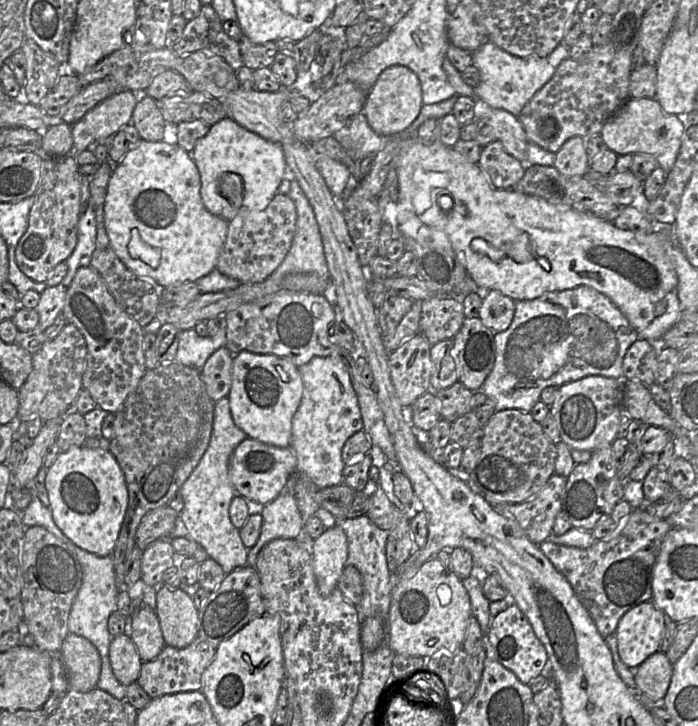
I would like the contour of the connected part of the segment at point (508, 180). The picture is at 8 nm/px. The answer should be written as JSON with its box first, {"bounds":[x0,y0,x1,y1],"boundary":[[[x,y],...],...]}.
{"bounds":[479,140,527,190],"boundary":[[[498,140],[482,148],[479,166],[498,190],[514,190],[527,167],[510,155]]]}

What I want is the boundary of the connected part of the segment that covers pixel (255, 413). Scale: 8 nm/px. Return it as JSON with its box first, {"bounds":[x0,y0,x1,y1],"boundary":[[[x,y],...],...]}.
{"bounds":[228,351,303,448],"boundary":[[[242,351],[232,362],[232,383],[228,395],[234,423],[248,438],[279,448],[290,448],[292,419],[303,395],[299,368],[290,360],[270,354]]]}

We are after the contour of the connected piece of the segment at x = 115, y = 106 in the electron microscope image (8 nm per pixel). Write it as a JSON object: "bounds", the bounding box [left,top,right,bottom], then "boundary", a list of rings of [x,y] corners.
{"bounds":[72,91,137,153],"boundary":[[[132,91],[115,93],[89,110],[72,126],[74,153],[109,140],[132,119],[137,104]]]}

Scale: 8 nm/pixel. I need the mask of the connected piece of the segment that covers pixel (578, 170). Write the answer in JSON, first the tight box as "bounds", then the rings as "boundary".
{"bounds":[553,137,589,176],"boundary":[[[583,137],[567,140],[556,153],[553,166],[564,176],[583,176],[589,169],[588,158]]]}

